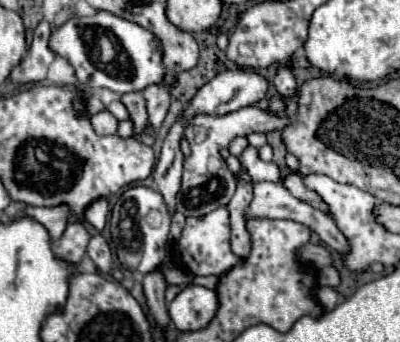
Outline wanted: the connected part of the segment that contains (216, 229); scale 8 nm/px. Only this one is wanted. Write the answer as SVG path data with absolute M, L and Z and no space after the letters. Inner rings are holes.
M219 207L203 217L187 217L185 227L177 239L177 255L179 255L179 263L183 267L185 273L193 273L193 275L223 275L227 273L231 267L235 267L237 263L241 263L241 257L237 257L231 247L229 247L229 211L227 207ZM185 253L191 255L193 263L185 263Z

